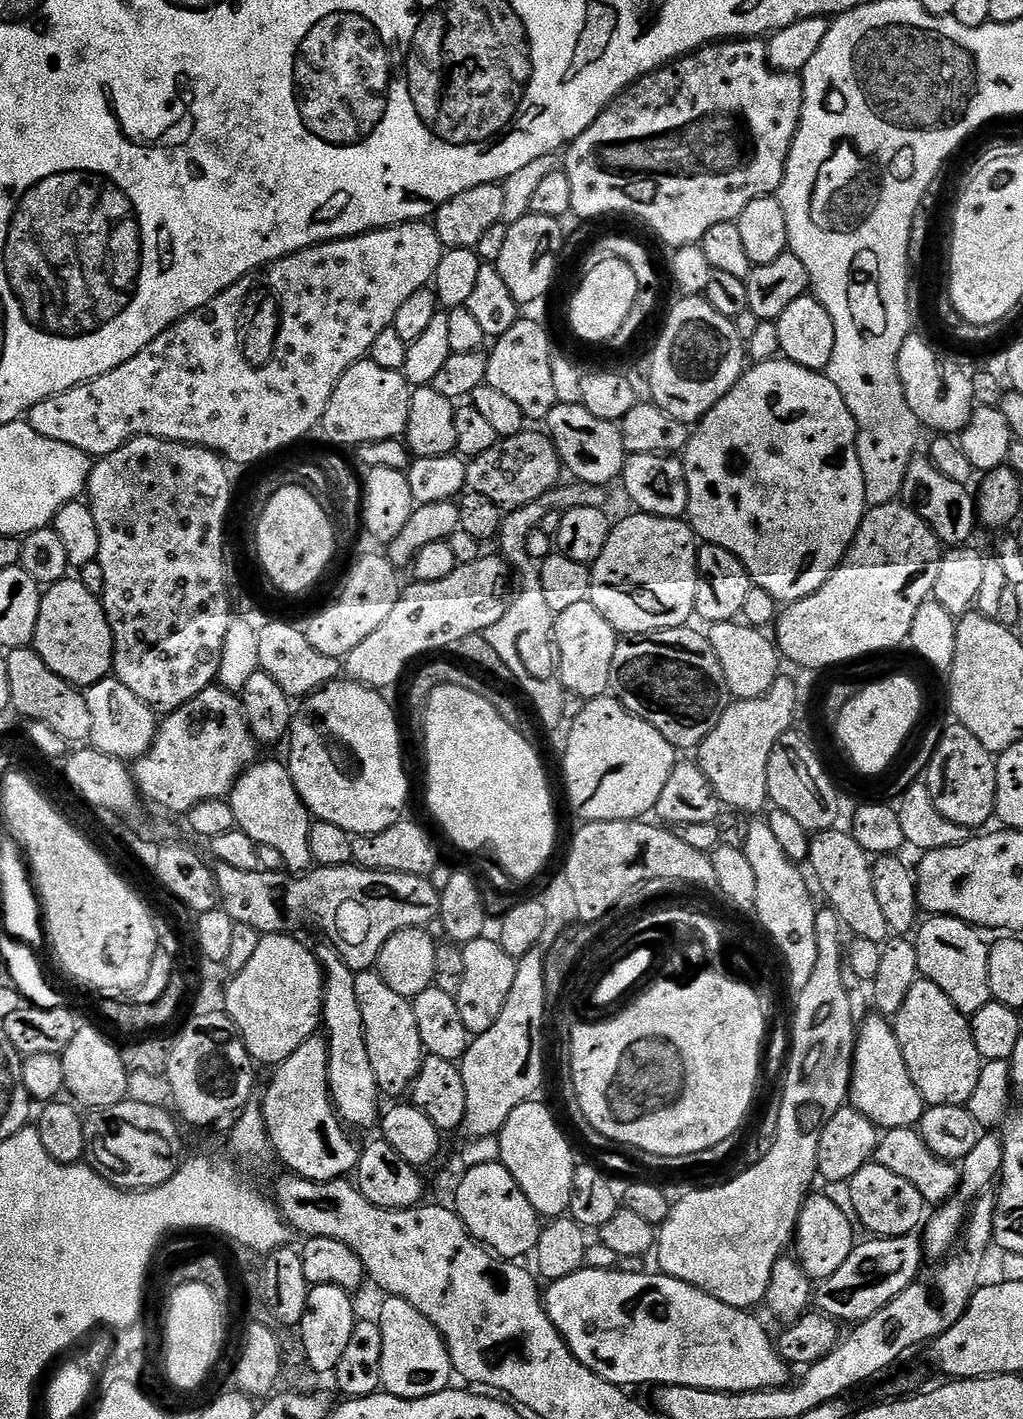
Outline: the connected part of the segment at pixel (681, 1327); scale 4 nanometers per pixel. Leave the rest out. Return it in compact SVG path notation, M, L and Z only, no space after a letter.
M585 1266L579 1268L574 1274L557 1280L547 1285L546 1307L548 1317L554 1322L554 1326L560 1331L560 1336L569 1350L582 1362L591 1372L606 1378L606 1382L629 1386L628 1384L656 1384L655 1386L686 1386L687 1388L701 1388L711 1392L759 1392L761 1390L780 1390L785 1387L788 1380L789 1365L780 1359L779 1351L768 1341L768 1332L755 1320L751 1311L734 1306L724 1305L712 1296L708 1296L702 1289L688 1285L678 1278L668 1277L663 1274L656 1276L639 1276L636 1272L611 1272L608 1268L591 1268Z

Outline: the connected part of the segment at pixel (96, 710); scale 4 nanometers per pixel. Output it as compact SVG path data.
M105 678L92 684L84 692L86 710L90 710L91 747L102 754L125 762L135 762L150 750L158 727L157 713L134 695L121 680Z

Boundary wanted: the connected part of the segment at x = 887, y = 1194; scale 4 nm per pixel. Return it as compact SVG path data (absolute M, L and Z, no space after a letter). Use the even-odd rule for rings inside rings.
M869 1162L858 1170L848 1181L850 1194L847 1203L852 1203L851 1211L856 1211L855 1219L869 1228L871 1235L876 1238L891 1238L915 1233L916 1227L923 1225L926 1220L926 1205L922 1194L906 1178L898 1178L898 1174L886 1170L886 1166Z

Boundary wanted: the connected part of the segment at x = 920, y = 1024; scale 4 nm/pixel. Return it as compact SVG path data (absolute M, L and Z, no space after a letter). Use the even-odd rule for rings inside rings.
M910 998L894 1017L894 1031L904 1049L904 1061L925 1105L964 1106L978 1086L982 1061L974 1046L969 1017L949 1000L916 1000Z

